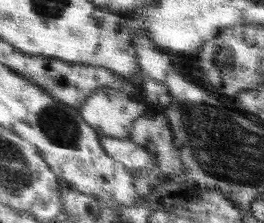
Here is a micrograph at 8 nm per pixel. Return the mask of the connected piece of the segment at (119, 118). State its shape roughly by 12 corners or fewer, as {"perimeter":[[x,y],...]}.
{"perimeter":[[100,88],[79,108],[101,135],[124,139],[149,107]]}

